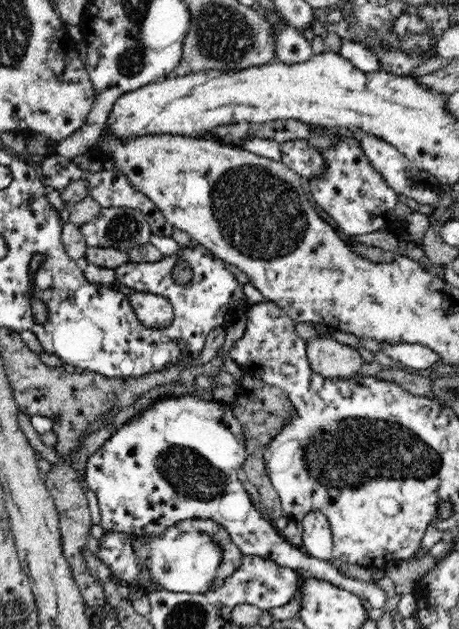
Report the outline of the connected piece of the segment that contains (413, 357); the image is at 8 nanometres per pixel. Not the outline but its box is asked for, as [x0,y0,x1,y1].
[380,342,440,374]

